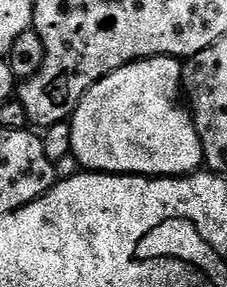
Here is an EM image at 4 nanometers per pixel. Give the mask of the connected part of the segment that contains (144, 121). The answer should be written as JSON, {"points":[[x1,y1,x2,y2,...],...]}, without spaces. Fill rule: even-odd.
{"points":[[151,56,149,60,136,60,132,64,114,70,106,78,102,78,80,99,78,106,71,114,70,123,72,126,70,134,72,156,81,164,79,166,81,169,89,172,107,172,122,176,191,176,193,172,201,171,204,164,204,147,198,138,196,123,192,121,191,111,182,99,182,64,174,56]]}

